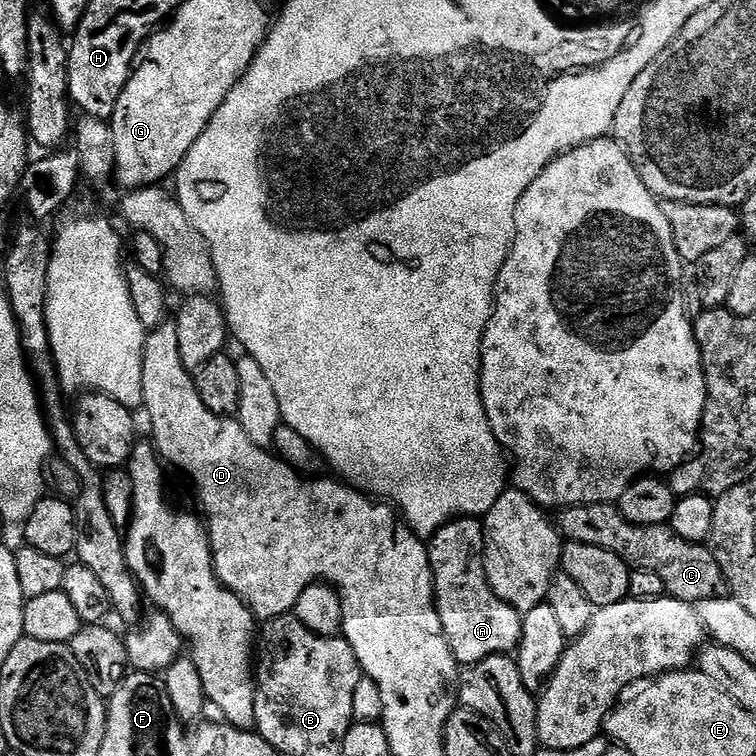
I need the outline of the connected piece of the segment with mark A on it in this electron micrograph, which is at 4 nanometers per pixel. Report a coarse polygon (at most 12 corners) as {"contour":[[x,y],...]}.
{"contour":[[484,525],[427,541],[457,664],[520,647],[524,618],[494,592]]}

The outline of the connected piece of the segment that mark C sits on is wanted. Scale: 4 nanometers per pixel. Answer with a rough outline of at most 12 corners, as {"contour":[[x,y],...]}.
{"contour":[[574,504],[561,536],[658,574],[693,605],[725,595],[712,549],[616,504]]}

